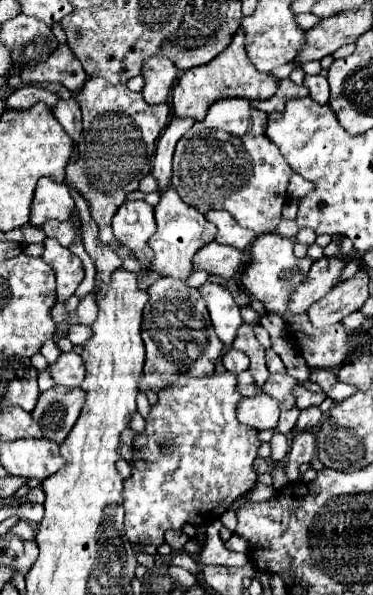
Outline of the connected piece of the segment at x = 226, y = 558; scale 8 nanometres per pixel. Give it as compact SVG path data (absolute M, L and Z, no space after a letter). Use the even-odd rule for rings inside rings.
M213 521L207 525L207 539L203 545L203 551L199 553L199 559L203 565L245 565L249 557L245 553L235 553L225 547L225 543L219 537L221 521Z

